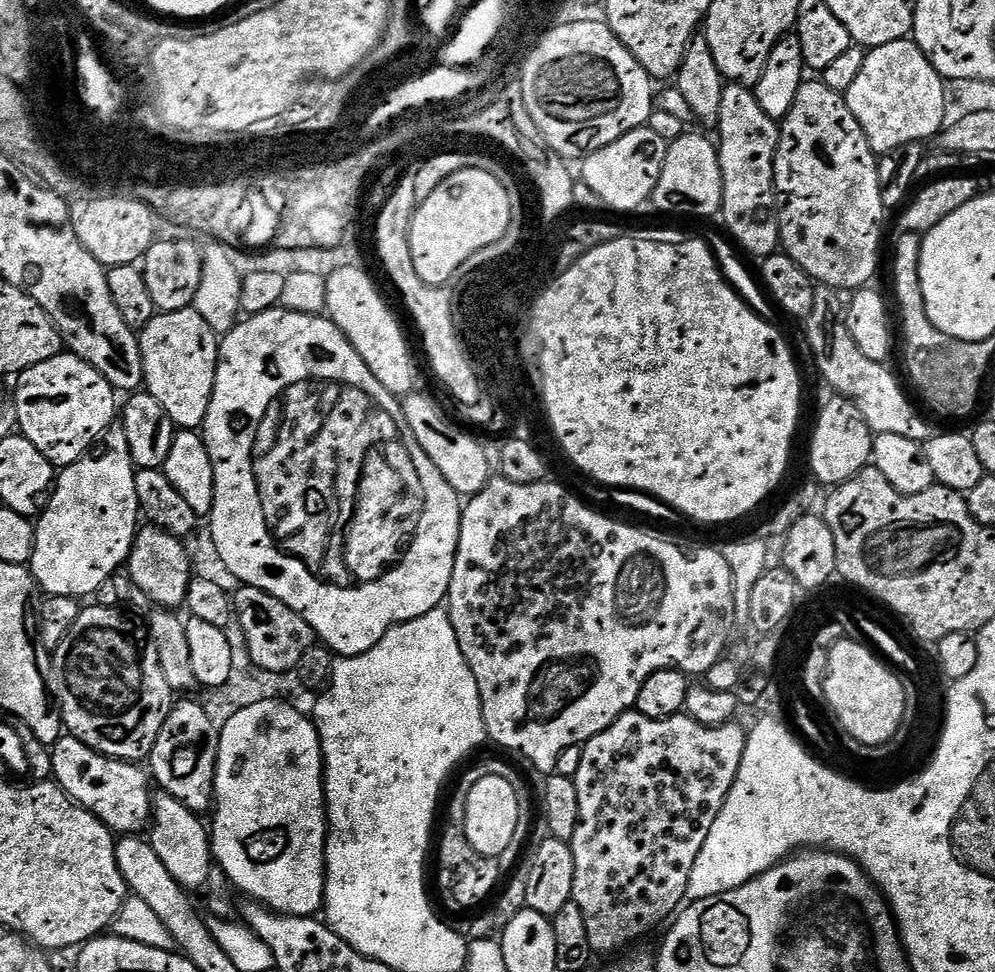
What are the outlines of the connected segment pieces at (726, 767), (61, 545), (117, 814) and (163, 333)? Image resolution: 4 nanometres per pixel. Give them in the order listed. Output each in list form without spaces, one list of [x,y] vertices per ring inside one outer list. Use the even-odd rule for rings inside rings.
[[[629,710],[623,712],[609,728],[602,730],[594,738],[590,738],[579,749],[580,761],[576,764],[574,779],[578,790],[578,818],[580,821],[578,830],[574,830],[574,838],[570,842],[574,854],[572,903],[580,907],[582,918],[586,918],[586,934],[590,934],[590,946],[593,953],[623,953],[627,949],[624,947],[631,940],[642,939],[647,934],[648,928],[658,927],[668,915],[671,917],[685,903],[690,882],[690,870],[694,870],[694,858],[698,858],[698,850],[702,850],[702,846],[706,842],[706,834],[710,834],[710,826],[714,826],[714,818],[718,818],[724,800],[730,794],[730,786],[734,786],[734,778],[738,774],[738,766],[742,762],[742,754],[748,741],[746,728],[736,723],[703,724],[687,714],[677,714],[668,716],[665,720],[655,720],[646,718],[635,710]]]
[[[120,422],[106,429],[102,439],[82,458],[59,469],[46,507],[34,524],[30,571],[37,589],[44,592],[45,597],[91,597],[106,578],[125,567],[142,520],[136,489],[137,471]]]
[[[71,734],[61,735],[50,751],[55,783],[81,808],[94,813],[113,833],[136,834],[149,823],[152,811],[152,796],[148,792],[150,776],[145,769],[144,772],[140,769],[143,767],[139,763],[113,760],[111,756],[87,748]]]
[[[189,306],[177,312],[162,312],[153,316],[145,328],[139,329],[138,339],[144,367],[143,387],[154,398],[158,398],[158,406],[166,410],[177,429],[203,429],[206,410],[214,390],[216,363],[220,361],[220,340],[216,331],[206,322],[206,318],[202,318],[202,314],[196,312],[195,307]]]

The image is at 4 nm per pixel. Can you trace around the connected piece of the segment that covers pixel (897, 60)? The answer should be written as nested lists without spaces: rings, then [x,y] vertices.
[[[910,38],[871,49],[858,77],[844,93],[847,108],[859,122],[878,156],[889,155],[908,144],[928,141],[943,131],[946,114],[945,80]]]

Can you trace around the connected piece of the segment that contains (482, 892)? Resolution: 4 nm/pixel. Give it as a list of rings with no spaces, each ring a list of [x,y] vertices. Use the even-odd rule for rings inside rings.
[[[480,764],[466,769],[461,774],[460,781],[457,782],[456,789],[453,790],[452,797],[448,800],[448,825],[445,826],[441,836],[439,833],[438,843],[434,848],[436,884],[440,887],[440,900],[452,912],[464,912],[467,908],[477,907],[476,909],[479,909],[485,903],[483,900],[488,895],[491,897],[501,883],[500,868],[496,865],[499,863],[493,857],[478,854],[478,850],[474,850],[474,846],[470,846],[470,838],[466,838],[464,829],[466,798],[474,786],[474,782],[478,782],[478,778],[482,778],[484,775],[486,775],[486,768]],[[439,840],[440,845],[438,845]],[[496,883],[498,883],[497,888]]]

